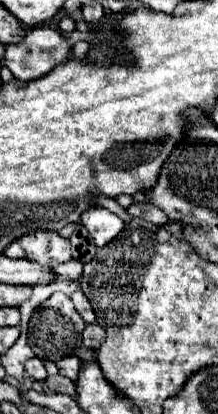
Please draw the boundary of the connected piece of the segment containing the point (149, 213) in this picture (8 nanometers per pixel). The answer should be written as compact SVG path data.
M134 203L132 207L128 207L128 213L132 217L140 217L140 219L146 219L150 223L156 223L158 227L162 223L168 223L168 217L154 205L148 205L148 203Z

